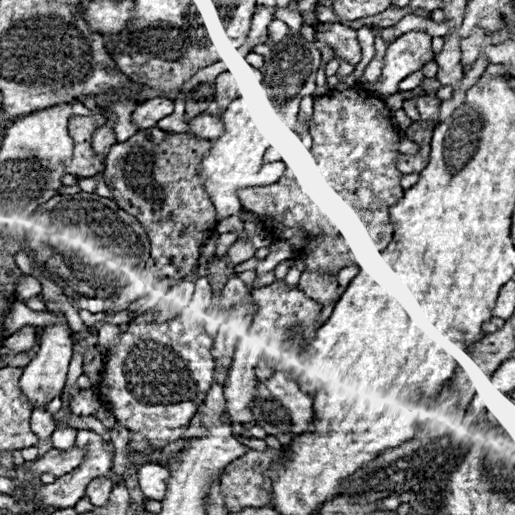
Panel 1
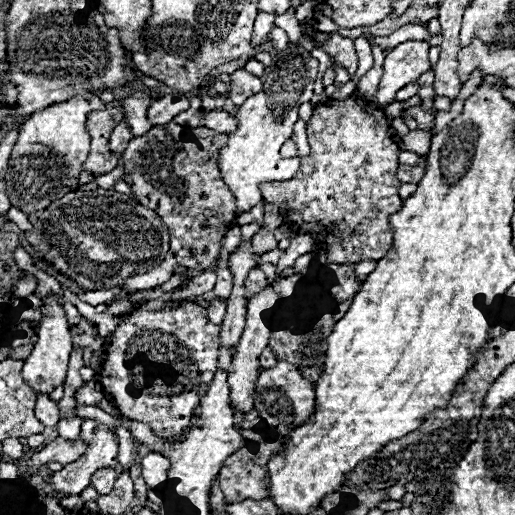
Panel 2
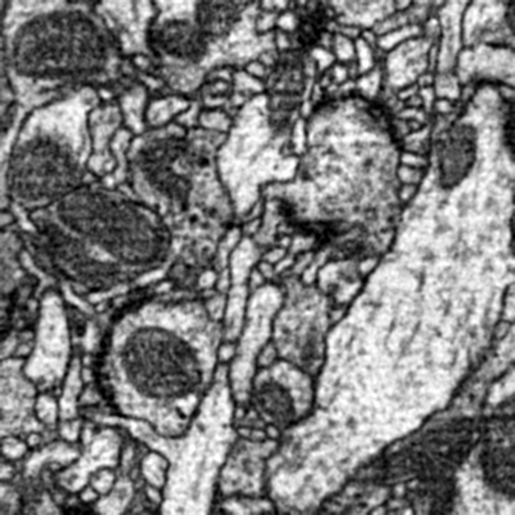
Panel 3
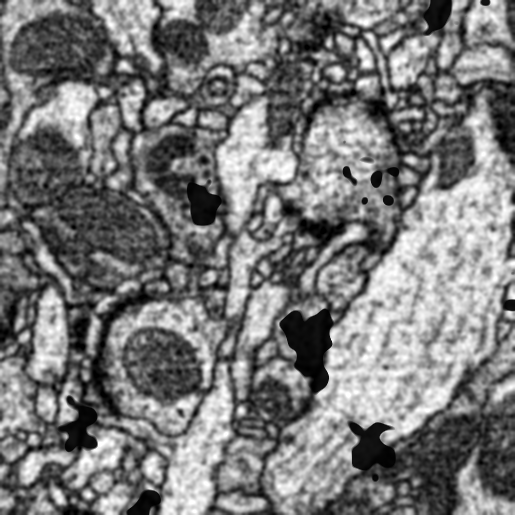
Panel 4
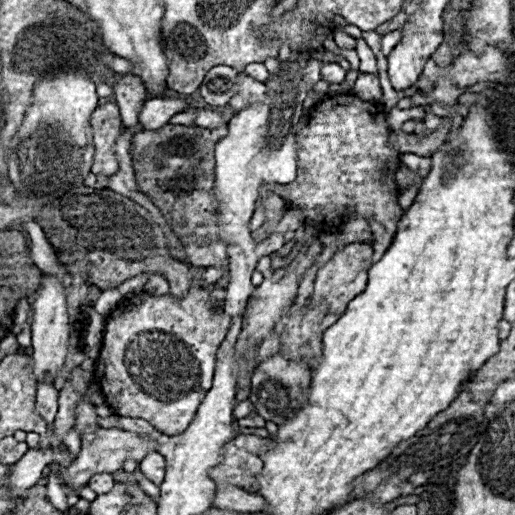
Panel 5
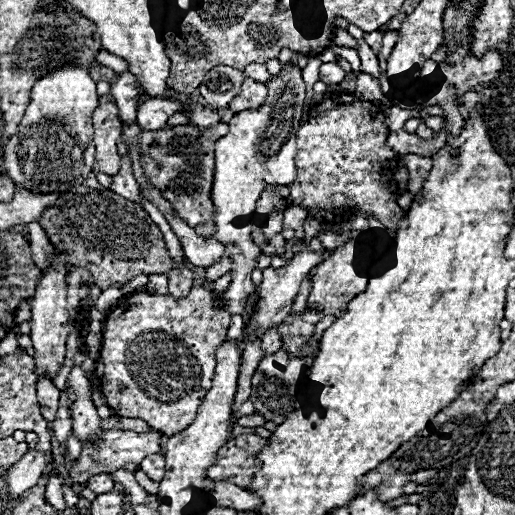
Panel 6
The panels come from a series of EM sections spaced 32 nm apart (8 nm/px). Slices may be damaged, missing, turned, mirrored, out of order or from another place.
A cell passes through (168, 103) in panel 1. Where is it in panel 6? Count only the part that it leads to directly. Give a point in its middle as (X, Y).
(153, 115)

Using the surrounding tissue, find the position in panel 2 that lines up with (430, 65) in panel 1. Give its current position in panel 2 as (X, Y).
(427, 74)

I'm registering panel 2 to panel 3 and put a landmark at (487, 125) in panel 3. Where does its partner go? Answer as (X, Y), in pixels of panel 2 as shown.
(487, 125)

